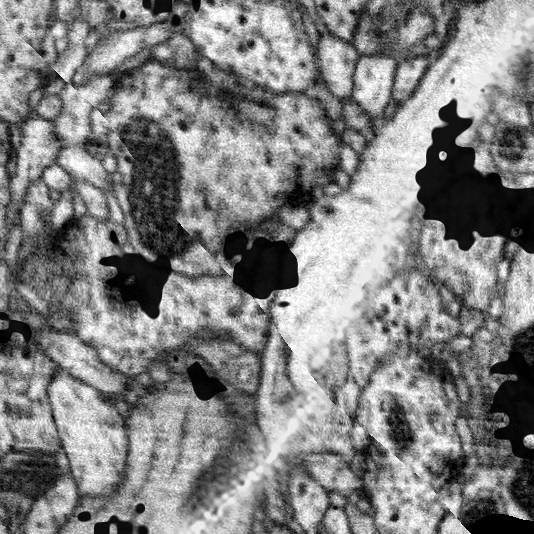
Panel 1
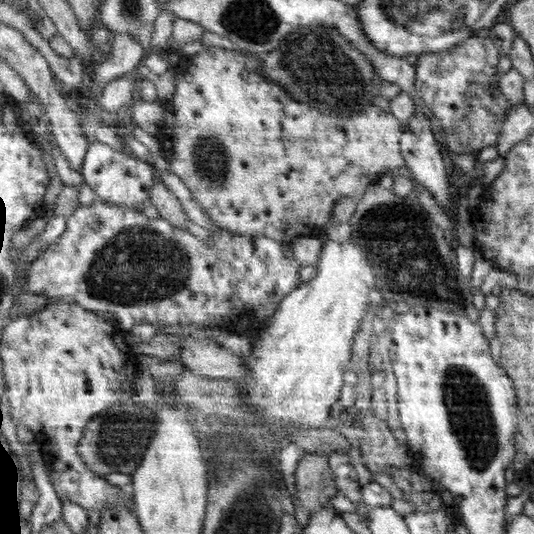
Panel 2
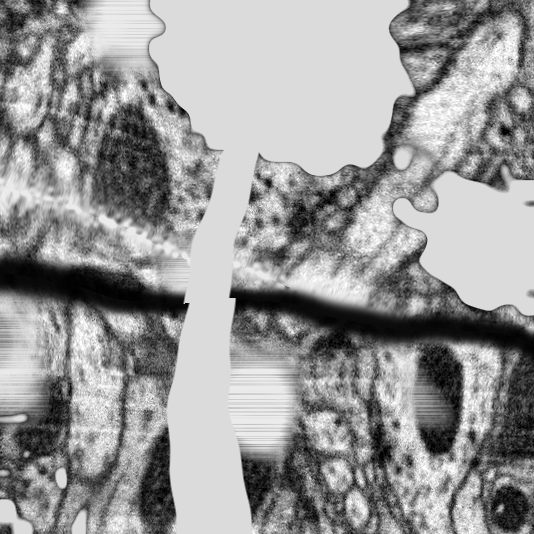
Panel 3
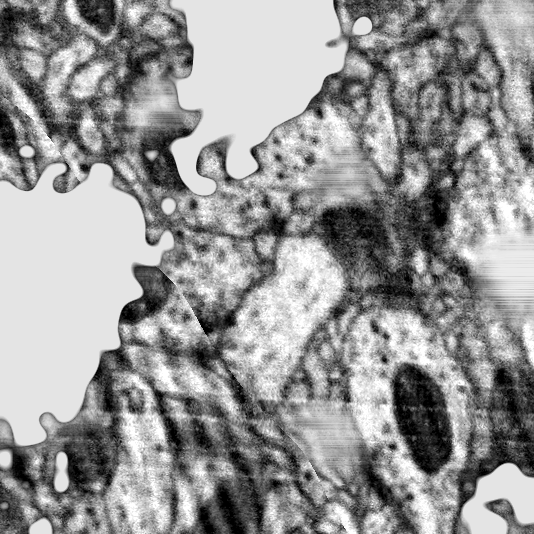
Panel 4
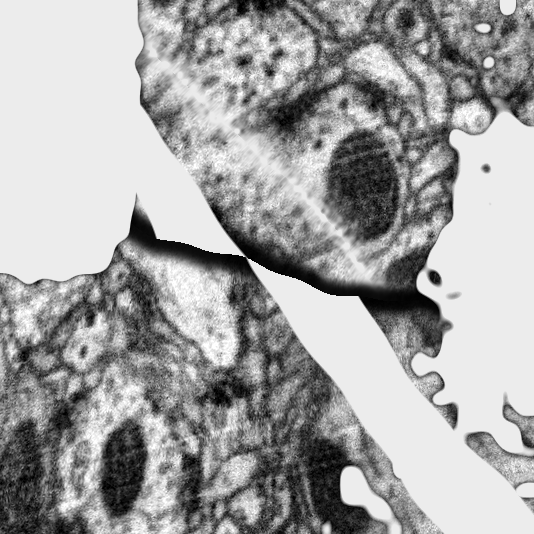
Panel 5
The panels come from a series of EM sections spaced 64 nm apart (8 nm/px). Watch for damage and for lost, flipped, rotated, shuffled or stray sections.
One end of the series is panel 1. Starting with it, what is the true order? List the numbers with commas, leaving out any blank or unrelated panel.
1, 5, 3, 4, 2

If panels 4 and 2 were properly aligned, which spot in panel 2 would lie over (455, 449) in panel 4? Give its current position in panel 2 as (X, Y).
(502, 447)

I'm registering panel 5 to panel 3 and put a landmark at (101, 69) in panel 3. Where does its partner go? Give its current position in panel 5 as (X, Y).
(391, 103)

